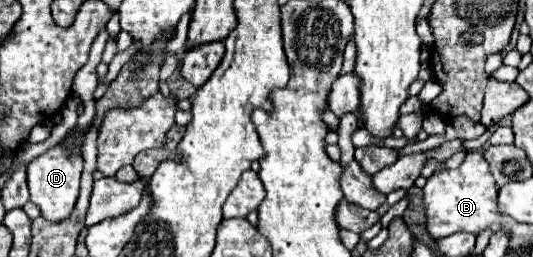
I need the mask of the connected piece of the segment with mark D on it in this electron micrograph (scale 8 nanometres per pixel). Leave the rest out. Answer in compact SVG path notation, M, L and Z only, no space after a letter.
M60 145L48 149L44 155L36 157L28 167L28 189L30 189L30 201L38 205L42 217L48 221L64 221L70 217L76 199L78 199L78 183L80 183L80 173L82 173L82 157L72 155L64 151Z

